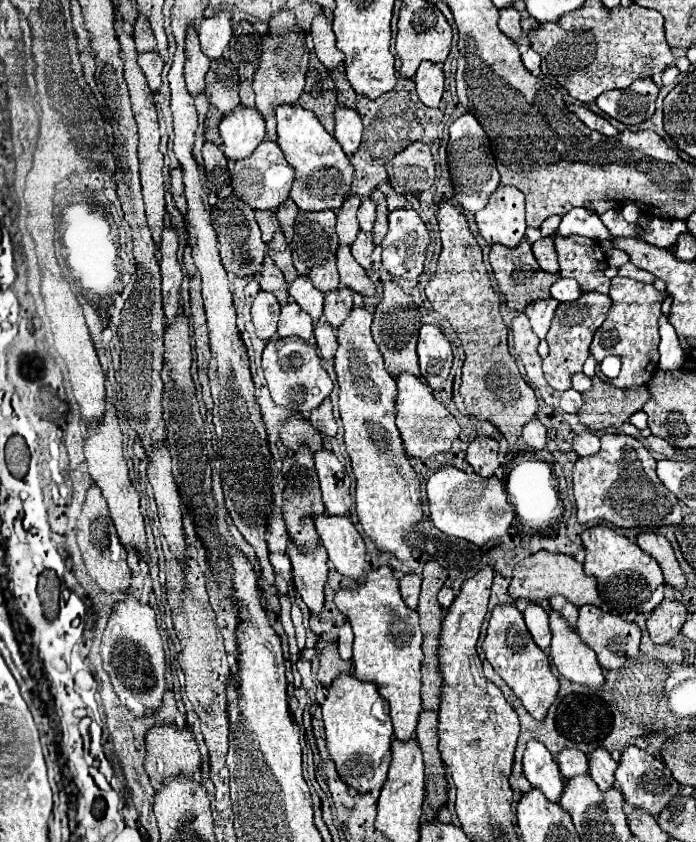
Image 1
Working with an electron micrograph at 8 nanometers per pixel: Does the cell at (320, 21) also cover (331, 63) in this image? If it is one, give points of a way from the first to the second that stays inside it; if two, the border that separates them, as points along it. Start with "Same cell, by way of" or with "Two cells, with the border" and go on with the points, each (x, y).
Same cell, by way of (327, 43)

